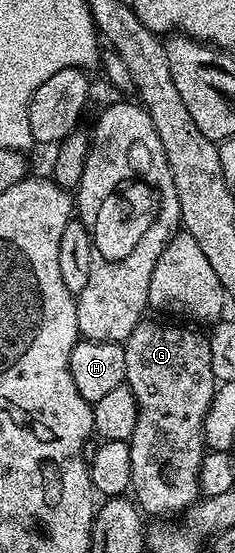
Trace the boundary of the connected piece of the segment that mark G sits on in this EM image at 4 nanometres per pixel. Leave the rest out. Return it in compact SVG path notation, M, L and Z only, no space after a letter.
M144 320L122 343L125 352L125 384L137 400L139 415L133 428L130 455L133 459L131 490L134 501L144 515L163 520L168 516L182 515L199 501L199 469L205 453L203 425L217 389L213 364L209 364L209 337L183 326L166 326L163 322Z

